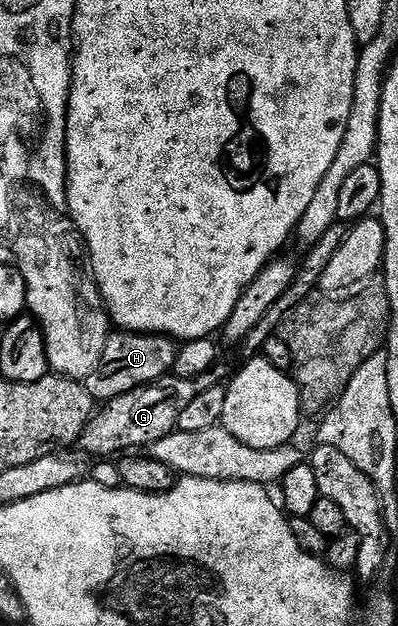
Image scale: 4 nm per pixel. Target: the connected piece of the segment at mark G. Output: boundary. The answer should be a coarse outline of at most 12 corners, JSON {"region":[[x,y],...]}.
{"region":[[233,370],[159,378],[102,403],[79,437],[92,459],[150,448]]}

